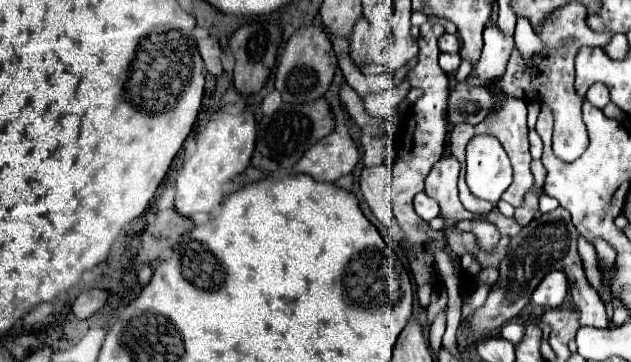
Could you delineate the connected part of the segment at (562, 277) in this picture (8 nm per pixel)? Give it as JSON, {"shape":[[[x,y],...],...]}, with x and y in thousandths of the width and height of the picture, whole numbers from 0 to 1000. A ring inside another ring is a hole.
{"shape":[[[875,746],[872,757],[862,762],[862,773],[853,785],[853,796],[843,812],[843,834],[849,845],[862,845],[862,851],[881,851],[894,834],[900,812],[900,779],[897,779],[897,757],[891,757],[887,746]]]}

